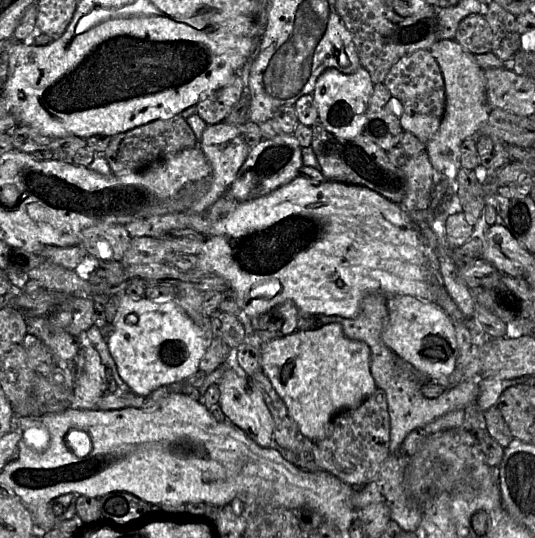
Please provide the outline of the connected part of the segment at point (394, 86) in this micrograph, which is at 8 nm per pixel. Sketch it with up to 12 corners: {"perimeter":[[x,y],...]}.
{"perimeter":[[430,50],[399,59],[382,84],[402,129],[426,144],[446,108]]}

